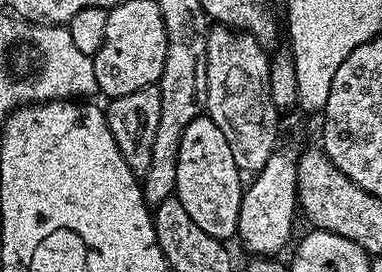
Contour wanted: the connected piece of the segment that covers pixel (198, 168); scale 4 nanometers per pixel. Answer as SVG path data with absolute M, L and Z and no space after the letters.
M209 116L196 117L183 131L177 160L177 187L175 195L183 203L187 215L195 219L202 231L207 231L222 243L237 237L239 207L243 192L243 173L237 168L231 155L226 136L216 127Z

